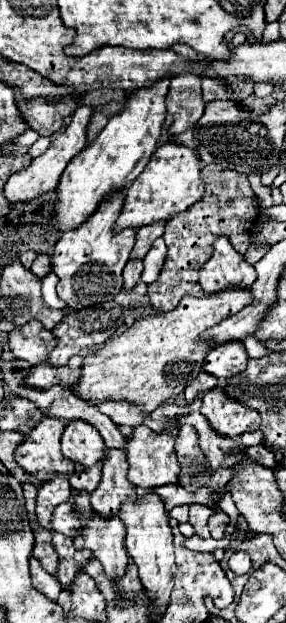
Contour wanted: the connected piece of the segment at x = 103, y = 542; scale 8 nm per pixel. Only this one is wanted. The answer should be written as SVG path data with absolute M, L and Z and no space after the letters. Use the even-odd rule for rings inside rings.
M76 493L70 503L82 513L82 535L76 537L76 549L90 549L94 557L102 563L104 573L118 581L128 569L128 555L124 549L124 523L120 517L102 519L90 509L90 495Z

